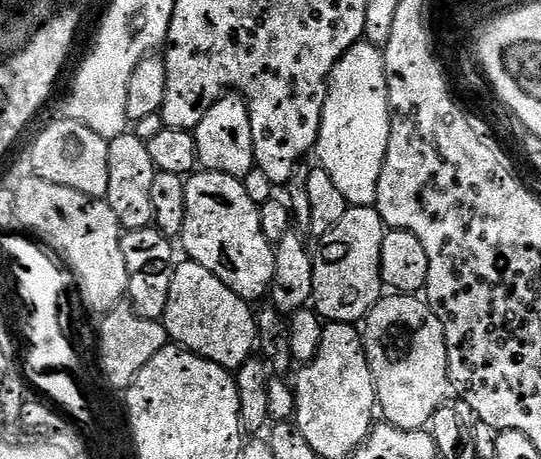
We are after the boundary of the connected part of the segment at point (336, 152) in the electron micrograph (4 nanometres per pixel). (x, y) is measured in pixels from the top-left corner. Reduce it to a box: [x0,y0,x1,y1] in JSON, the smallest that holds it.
[316,41,389,207]

